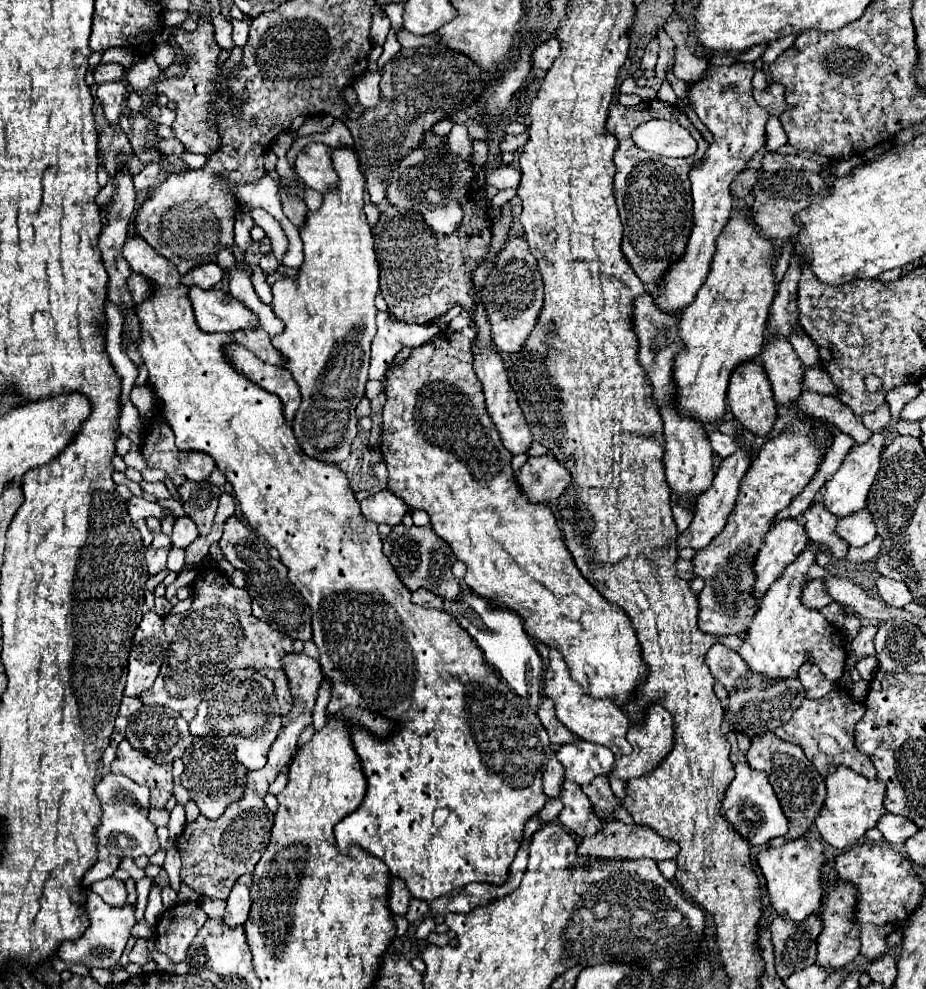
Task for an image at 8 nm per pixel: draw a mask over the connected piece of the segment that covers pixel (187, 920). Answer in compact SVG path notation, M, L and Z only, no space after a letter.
M185 902L167 908L155 928L155 950L169 956L169 960L175 964L183 962L189 944L193 942L205 920L207 916L197 902Z

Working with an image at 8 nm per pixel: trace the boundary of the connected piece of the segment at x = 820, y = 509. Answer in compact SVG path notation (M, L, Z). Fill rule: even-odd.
M815 500L807 510L805 510L805 528L807 534L813 542L821 542L825 544L831 554L839 560L845 560L847 554L847 544L835 534L835 526L837 526L837 518L825 508L825 504L821 504L821 500Z

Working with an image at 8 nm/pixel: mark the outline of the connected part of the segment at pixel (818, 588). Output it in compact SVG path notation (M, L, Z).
M825 578L813 580L805 586L805 590L803 590L803 604L805 606L821 610L823 606L827 606L831 602L835 602L835 600L833 600L833 596L829 596L829 592L825 592Z

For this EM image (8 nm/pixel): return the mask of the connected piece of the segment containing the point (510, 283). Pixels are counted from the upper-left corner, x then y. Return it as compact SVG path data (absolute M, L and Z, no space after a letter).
M513 236L501 250L495 268L481 290L481 302L487 308L487 318L493 328L493 344L507 354L521 352L521 348L525 348L525 338L529 338L537 326L537 314L541 314L543 308L541 272L537 268L537 260L529 252L525 236Z

